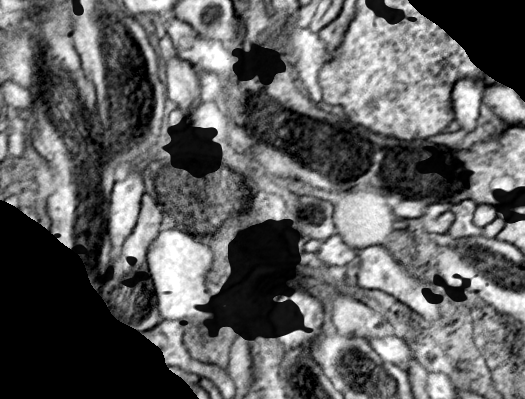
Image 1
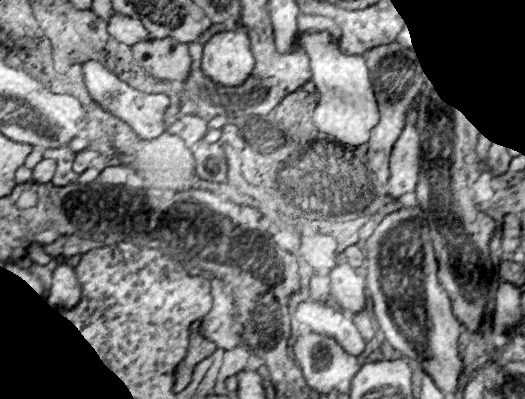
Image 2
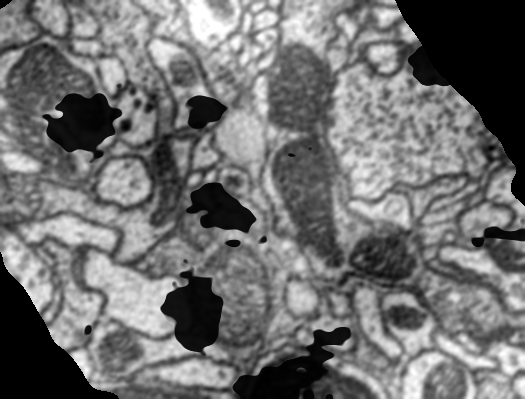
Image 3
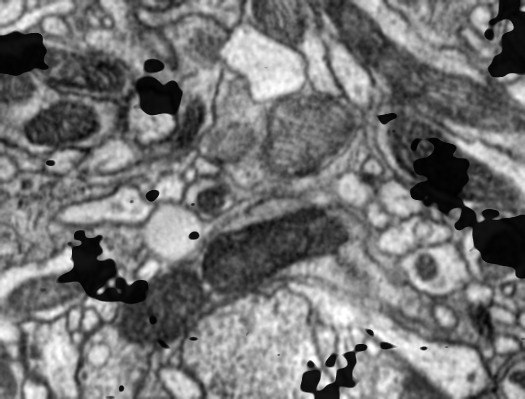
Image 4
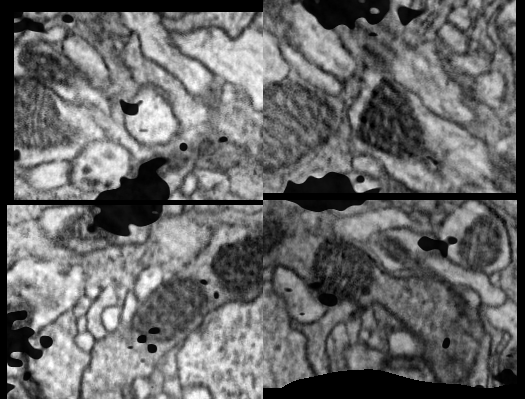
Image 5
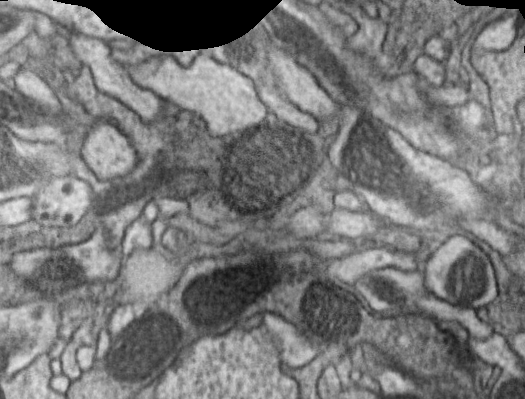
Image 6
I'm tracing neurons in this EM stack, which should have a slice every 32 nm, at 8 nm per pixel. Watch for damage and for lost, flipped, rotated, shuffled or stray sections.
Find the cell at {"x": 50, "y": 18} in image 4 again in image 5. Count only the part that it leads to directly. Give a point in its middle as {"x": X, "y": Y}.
{"x": 81, "y": 54}

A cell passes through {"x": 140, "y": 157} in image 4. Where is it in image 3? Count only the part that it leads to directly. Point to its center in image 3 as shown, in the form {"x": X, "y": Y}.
{"x": 137, "y": 120}

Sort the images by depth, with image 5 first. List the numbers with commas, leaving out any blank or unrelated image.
5, 6, 3, 2, 1, 4

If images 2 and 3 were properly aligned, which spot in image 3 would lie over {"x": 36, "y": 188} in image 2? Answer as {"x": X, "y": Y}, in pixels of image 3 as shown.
{"x": 285, "y": 13}

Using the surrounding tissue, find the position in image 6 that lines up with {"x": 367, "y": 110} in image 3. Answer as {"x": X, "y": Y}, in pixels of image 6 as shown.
{"x": 205, "y": 389}

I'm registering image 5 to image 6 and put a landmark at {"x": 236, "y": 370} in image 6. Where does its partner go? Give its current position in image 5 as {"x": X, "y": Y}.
{"x": 261, "y": 338}

